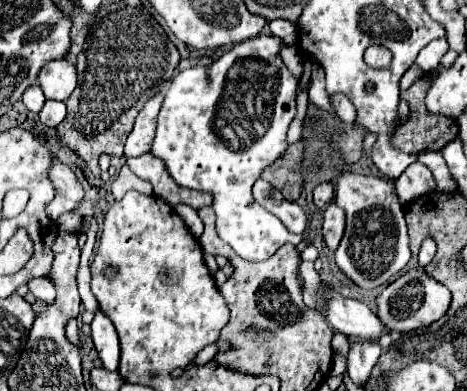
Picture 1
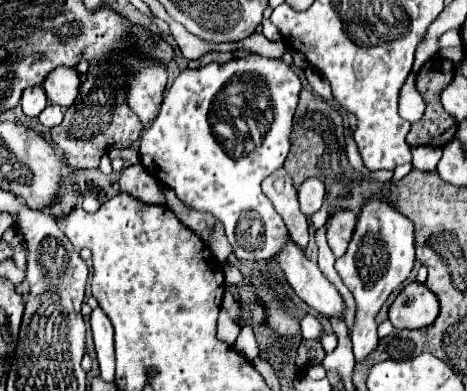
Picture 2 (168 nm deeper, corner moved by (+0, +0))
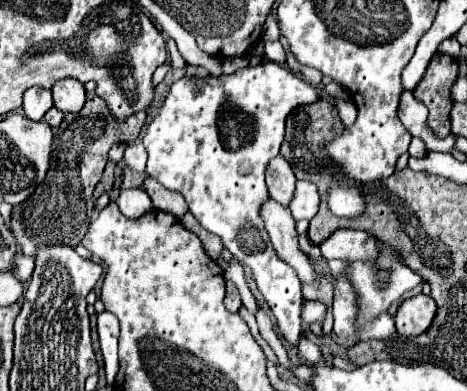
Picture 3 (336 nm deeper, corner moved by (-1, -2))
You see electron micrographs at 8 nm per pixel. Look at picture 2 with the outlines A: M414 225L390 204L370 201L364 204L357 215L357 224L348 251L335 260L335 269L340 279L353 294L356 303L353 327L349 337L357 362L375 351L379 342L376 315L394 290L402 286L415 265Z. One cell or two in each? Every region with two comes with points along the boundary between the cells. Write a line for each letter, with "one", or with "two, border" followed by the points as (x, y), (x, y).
A: one

